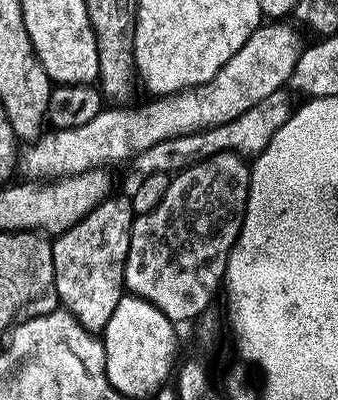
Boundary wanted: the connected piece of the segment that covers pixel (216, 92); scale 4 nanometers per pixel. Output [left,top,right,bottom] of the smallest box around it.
[21,23,305,183]

